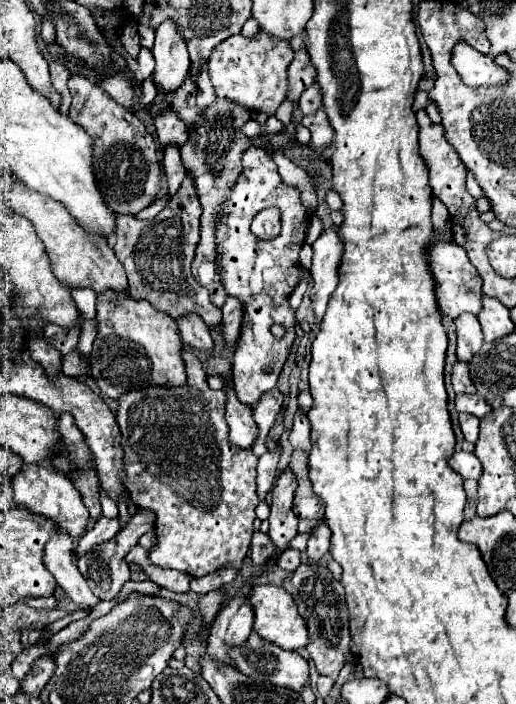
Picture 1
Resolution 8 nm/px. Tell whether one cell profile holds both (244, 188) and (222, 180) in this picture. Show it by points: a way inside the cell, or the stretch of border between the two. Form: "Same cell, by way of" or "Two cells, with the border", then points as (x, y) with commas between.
Two cells, with the border (222, 210), (222, 204), (230, 196), (231, 189), (235, 186), (235, 181), (238, 181), (238, 176), (242, 169), (241, 158)

